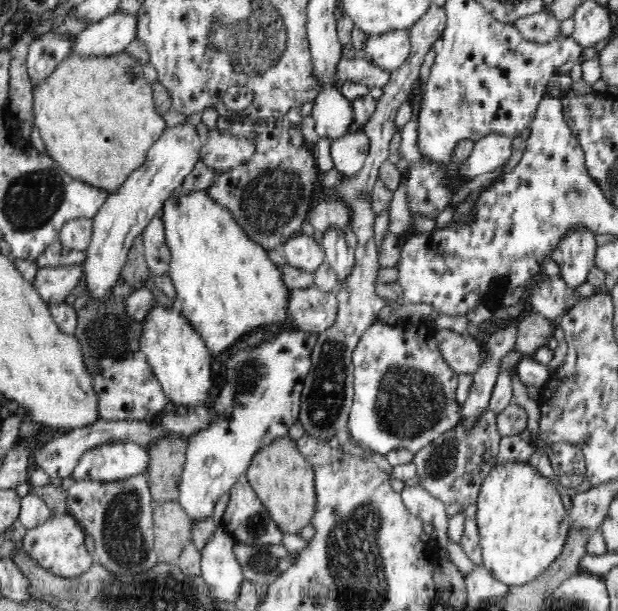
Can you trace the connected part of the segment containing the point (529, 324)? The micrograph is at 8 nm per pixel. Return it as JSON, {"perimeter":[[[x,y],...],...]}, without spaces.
{"perimeter":[[[536,312],[522,319],[516,326],[514,350],[523,356],[532,356],[553,336],[555,322]]]}

